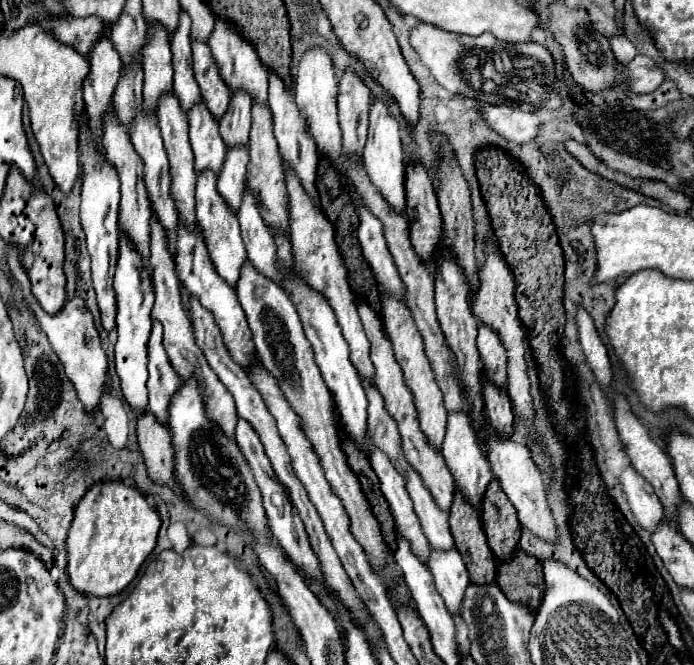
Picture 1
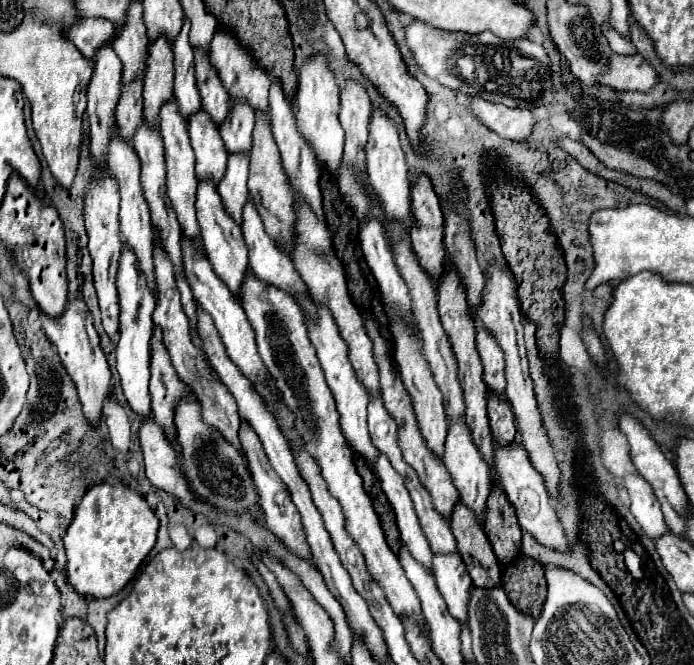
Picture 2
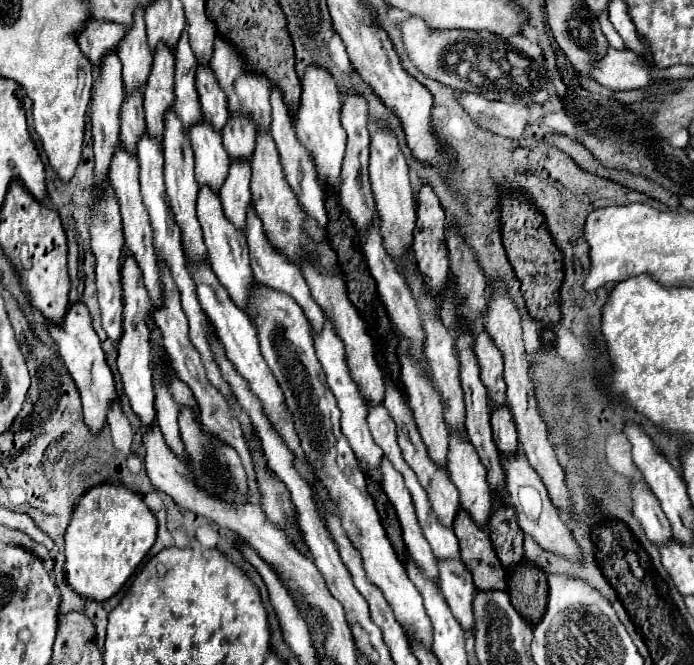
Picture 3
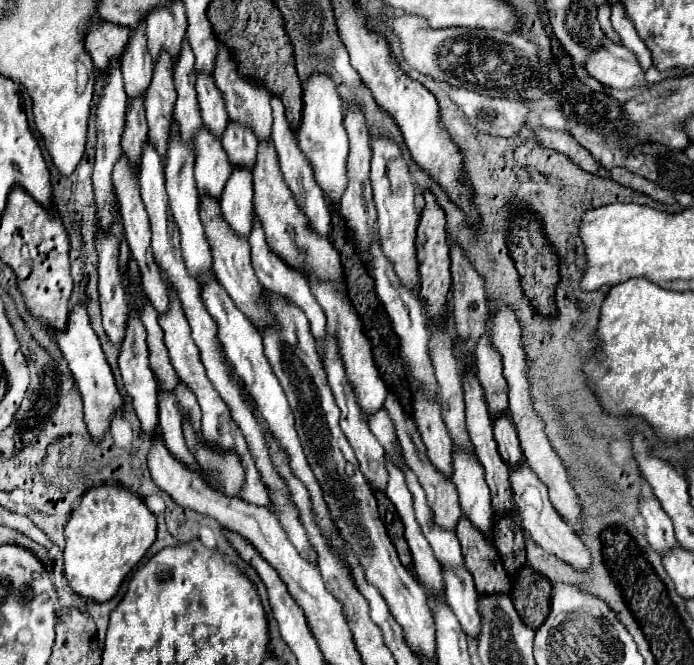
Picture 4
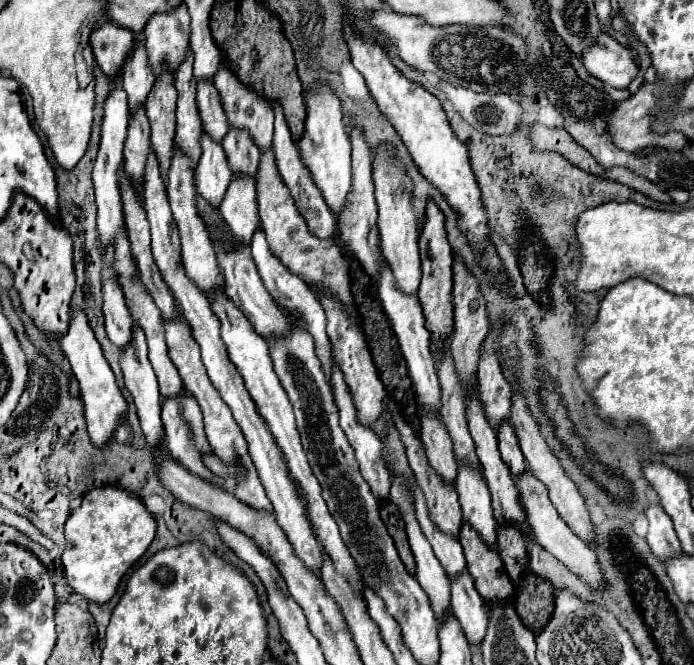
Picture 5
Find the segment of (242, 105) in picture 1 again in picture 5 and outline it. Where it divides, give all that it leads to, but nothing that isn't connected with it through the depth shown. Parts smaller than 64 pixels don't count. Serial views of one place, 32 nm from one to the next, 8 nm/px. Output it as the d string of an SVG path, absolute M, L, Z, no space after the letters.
M228 128L222 140L222 148L226 152L228 164L234 174L244 172L244 174L250 174L252 178L256 176L260 150L256 148L256 144L252 144L252 136L248 136L246 132L240 132L240 128Z

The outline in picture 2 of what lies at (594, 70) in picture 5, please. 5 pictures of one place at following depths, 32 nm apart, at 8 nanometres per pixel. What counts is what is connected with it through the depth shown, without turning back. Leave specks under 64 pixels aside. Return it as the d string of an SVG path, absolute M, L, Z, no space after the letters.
M612 54L610 70L602 78L602 84L614 90L632 90L632 92L648 92L658 82L660 82L660 74L640 54L636 56Z

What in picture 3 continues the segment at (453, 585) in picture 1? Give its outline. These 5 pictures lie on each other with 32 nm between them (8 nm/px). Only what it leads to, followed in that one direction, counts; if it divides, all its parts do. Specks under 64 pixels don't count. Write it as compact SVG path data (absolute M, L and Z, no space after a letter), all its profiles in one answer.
M436 558L438 566L438 588L442 596L446 598L452 614L464 630L472 630L474 618L472 618L472 594L474 594L474 582L470 572L460 560L440 560Z

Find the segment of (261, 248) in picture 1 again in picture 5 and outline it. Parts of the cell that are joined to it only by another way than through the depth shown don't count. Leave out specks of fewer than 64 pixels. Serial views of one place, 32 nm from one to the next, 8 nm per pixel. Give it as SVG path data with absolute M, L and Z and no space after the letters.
M258 228L258 230L254 232L254 236L252 236L252 240L250 240L250 246L252 246L252 260L254 260L254 264L256 264L258 272L260 272L260 278L264 280L264 286L266 286L268 292L272 294L272 298L274 298L280 306L284 306L284 308L288 308L288 310L292 310L292 312L296 312L296 314L300 314L300 316L306 318L308 332L314 336L314 342L316 342L316 354L318 354L318 358L320 358L320 362L322 362L322 370L324 370L324 374L326 374L326 380L330 382L330 364L332 364L332 358L330 358L330 340L328 340L328 334L326 334L326 314L324 314L324 310L322 310L318 298L314 296L314 292L310 290L310 286L304 284L304 280L300 280L300 276L292 274L292 272L280 262L280 258L270 252L268 242L266 242L266 238L264 238L264 230Z

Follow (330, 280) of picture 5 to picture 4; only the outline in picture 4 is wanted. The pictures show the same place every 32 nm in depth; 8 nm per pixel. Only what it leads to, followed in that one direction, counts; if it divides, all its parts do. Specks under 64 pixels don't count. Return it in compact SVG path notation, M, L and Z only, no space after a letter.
M260 140L258 142L258 154L256 154L256 168L252 170L254 180L254 204L256 204L256 216L262 222L262 228L266 232L266 240L270 248L282 256L290 266L298 270L312 272L314 276L322 280L340 282L342 278L342 266L340 256L330 240L322 240L320 236L312 234L312 230L306 228L308 218L304 212L300 212L300 206L296 204L292 192L288 192L288 186L284 184L284 178L280 176L280 164L276 156L276 148L272 140Z

